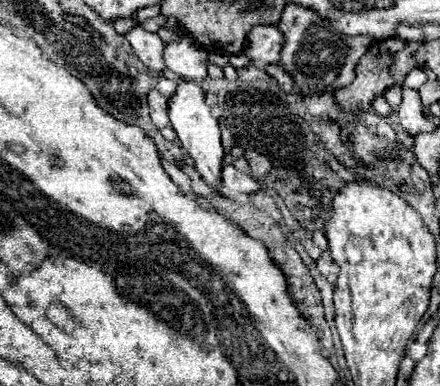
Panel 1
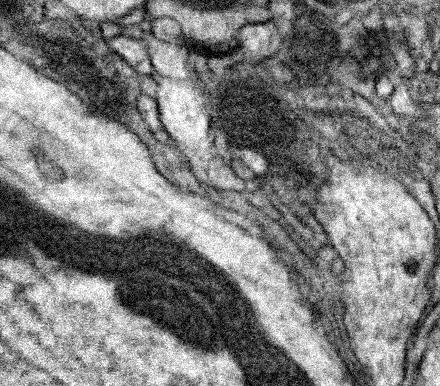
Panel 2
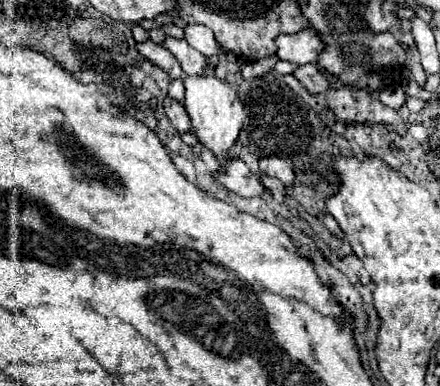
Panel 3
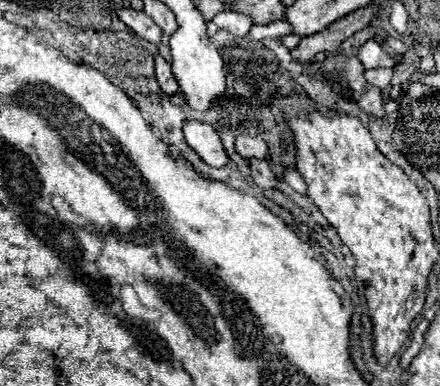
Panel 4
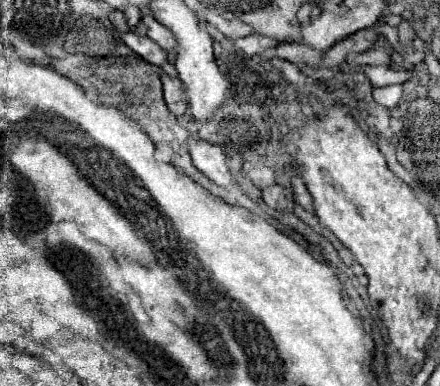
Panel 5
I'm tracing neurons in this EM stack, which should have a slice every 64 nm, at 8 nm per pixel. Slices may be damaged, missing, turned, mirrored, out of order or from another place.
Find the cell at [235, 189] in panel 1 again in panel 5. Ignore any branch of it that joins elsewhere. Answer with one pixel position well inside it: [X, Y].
[208, 158]

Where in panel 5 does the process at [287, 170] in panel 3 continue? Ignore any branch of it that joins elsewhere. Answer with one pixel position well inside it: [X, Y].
[261, 175]

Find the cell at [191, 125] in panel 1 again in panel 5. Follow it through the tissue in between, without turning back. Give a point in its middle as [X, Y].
[197, 66]

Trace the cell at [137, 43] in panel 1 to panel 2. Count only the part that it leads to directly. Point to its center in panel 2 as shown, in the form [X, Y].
[134, 52]

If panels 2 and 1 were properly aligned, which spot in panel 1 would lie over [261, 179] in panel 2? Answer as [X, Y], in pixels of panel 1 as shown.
[264, 181]

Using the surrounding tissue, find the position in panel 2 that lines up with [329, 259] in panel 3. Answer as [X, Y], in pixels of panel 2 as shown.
[304, 248]

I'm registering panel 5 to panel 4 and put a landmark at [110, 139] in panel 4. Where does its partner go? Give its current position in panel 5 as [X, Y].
[120, 164]

